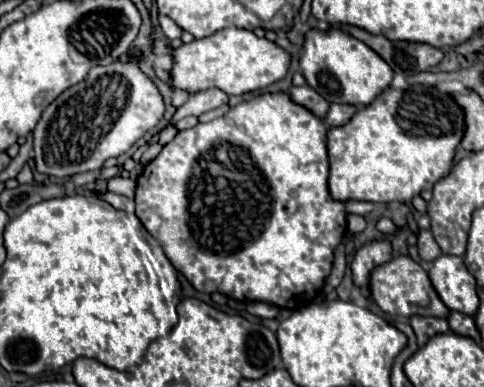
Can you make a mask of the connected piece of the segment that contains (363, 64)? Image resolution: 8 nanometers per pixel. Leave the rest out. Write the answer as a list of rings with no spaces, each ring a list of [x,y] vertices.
[[[310,30],[304,42],[304,54],[300,56],[300,68],[310,88],[314,88],[328,104],[352,104],[368,106],[384,88],[392,82],[392,68],[366,44],[338,32],[330,30]]]

